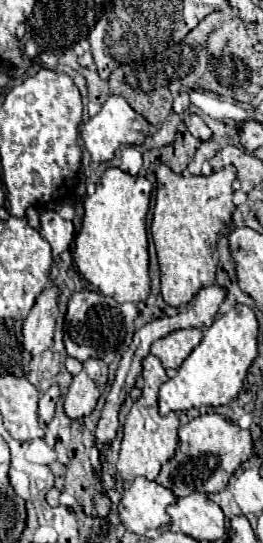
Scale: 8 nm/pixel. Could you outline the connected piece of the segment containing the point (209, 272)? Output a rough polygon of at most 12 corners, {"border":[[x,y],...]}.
{"border":[[159,165],[151,235],[161,295],[181,307],[215,283],[235,167]]}

